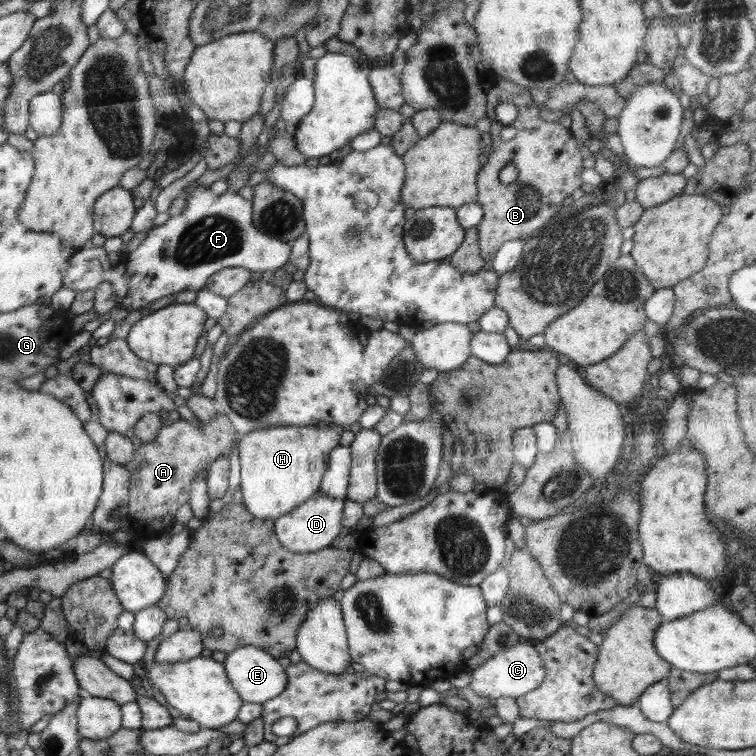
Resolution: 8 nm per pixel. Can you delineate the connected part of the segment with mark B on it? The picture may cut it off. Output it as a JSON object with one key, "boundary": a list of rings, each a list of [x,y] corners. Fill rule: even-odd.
{"boundary":[[[506,79],[498,82],[488,91],[486,117],[490,119],[490,138],[492,143],[488,160],[477,174],[477,196],[474,202],[480,204],[483,219],[475,226],[479,232],[478,245],[485,261],[494,259],[500,246],[508,240],[524,239],[550,222],[565,198],[582,186],[580,173],[584,169],[584,156],[576,140],[570,135],[569,128],[558,121],[547,122],[540,117],[540,107],[532,100],[528,89]],[[498,104],[515,104],[518,116],[506,128],[514,128],[514,138],[502,141],[505,125],[496,120],[494,110]],[[507,164],[514,164],[518,178],[510,184],[502,184],[498,179],[500,170]]]}

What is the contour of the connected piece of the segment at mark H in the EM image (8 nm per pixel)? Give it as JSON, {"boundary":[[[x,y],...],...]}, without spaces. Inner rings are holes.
{"boundary":[[[348,426],[268,427],[241,435],[238,452],[243,505],[256,519],[278,519],[319,490],[330,453]]]}

